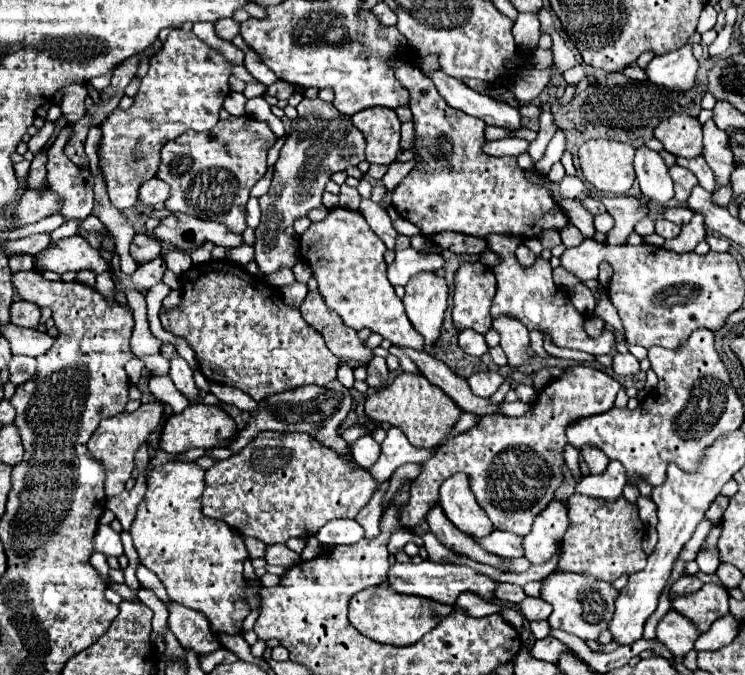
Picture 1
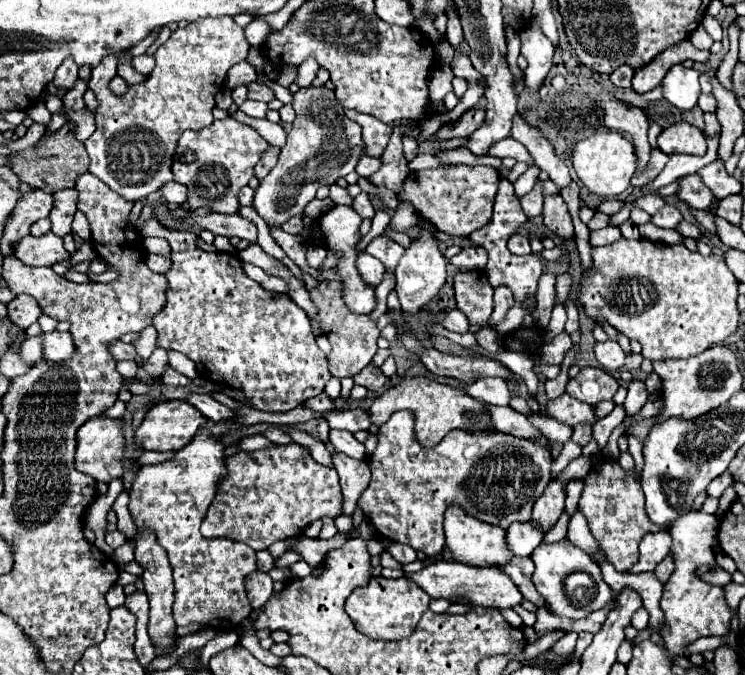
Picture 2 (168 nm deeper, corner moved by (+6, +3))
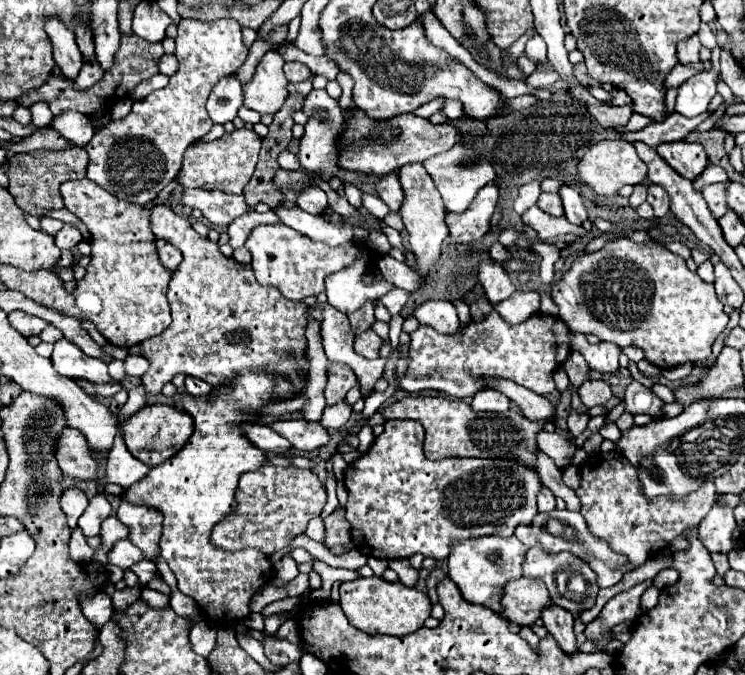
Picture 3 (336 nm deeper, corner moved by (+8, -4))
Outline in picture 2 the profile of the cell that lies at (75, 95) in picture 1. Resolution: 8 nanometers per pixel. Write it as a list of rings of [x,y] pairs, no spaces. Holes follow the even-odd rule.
[[[68,57],[68,61],[64,61],[58,71],[56,71],[56,77],[54,77],[54,85],[60,89],[60,91],[68,91],[74,81],[78,79],[78,65],[72,61],[72,57]]]

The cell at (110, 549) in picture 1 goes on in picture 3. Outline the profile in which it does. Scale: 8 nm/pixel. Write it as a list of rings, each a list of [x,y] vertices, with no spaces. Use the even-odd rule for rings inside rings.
[[[118,540],[112,550],[108,552],[108,564],[120,566],[124,570],[128,570],[134,562],[142,560],[142,552],[138,552],[138,548],[134,548],[134,544],[130,544],[130,540]]]

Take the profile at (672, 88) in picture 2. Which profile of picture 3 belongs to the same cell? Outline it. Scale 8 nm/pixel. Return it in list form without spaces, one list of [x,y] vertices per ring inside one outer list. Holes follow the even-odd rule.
[[[702,70],[700,74],[680,84],[676,96],[676,112],[686,118],[700,116],[702,112],[706,112],[714,94],[716,94],[716,72]]]

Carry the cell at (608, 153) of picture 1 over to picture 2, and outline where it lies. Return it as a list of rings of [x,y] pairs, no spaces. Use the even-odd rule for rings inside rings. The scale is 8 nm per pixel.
[[[604,131],[596,133],[584,141],[580,141],[574,147],[572,153],[574,169],[580,177],[580,181],[596,195],[604,199],[612,199],[622,195],[630,187],[630,179],[636,173],[636,153],[632,141],[628,141],[622,133],[618,131]]]

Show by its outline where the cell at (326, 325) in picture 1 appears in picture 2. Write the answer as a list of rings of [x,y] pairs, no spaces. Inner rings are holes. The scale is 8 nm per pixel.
[[[340,279],[320,283],[320,287],[310,293],[310,297],[318,307],[322,333],[328,337],[328,341],[332,345],[332,351],[328,353],[330,375],[338,377],[338,379],[354,377],[356,373],[360,373],[372,361],[372,357],[374,357],[374,353],[378,349],[376,339],[380,337],[380,331],[376,327],[376,321],[370,315],[356,315],[344,305],[342,281]]]

